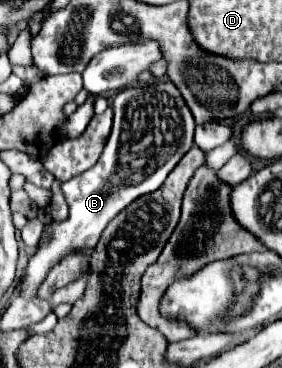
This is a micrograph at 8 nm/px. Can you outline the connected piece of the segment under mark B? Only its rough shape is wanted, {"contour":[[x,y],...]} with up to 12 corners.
{"contour":[[172,82],[126,88],[98,164],[62,184],[20,280],[30,300],[54,264],[158,190],[194,144]]}

